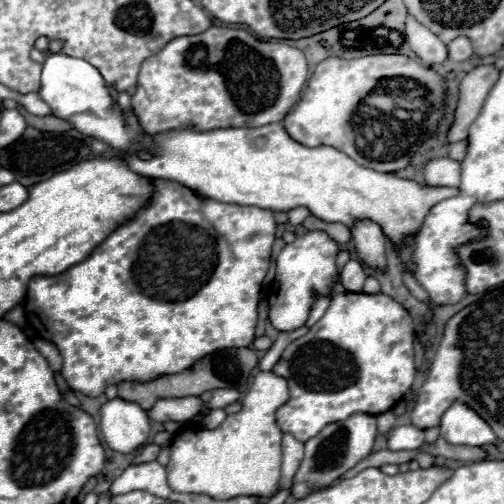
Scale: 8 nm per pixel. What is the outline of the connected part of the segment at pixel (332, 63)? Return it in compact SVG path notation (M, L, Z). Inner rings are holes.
M376 53L376 55L352 59L352 61L328 57L316 65L302 93L302 99L298 101L296 109L292 109L286 115L284 127L294 141L306 147L328 145L346 153L362 167L394 173L408 167L410 149L414 145L428 141L432 133L438 129L444 117L446 95L448 95L448 81L440 73L436 73L434 69L422 67L418 61L404 55Z

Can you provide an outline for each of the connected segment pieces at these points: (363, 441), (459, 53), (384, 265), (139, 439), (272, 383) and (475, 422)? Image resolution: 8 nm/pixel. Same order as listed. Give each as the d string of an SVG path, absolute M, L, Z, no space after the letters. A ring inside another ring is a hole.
M356 413L350 419L326 425L316 437L304 443L304 459L292 479L290 495L294 499L304 499L320 489L328 489L334 481L338 481L348 469L360 463L364 457L372 453L372 445L376 439L376 417Z
M456 37L456 41L448 43L448 57L452 61L466 61L472 55L472 43L468 37Z
M358 221L352 227L352 239L354 249L362 265L374 269L374 271L388 271L388 257L386 257L386 239L382 229L372 221Z
M116 397L102 405L100 429L112 451L134 453L144 447L150 437L150 419L136 403Z
M260 371L242 401L240 413L228 415L224 423L212 431L184 425L170 445L172 457L166 465L170 487L178 493L204 493L214 499L234 499L242 495L272 497L278 493L282 479L282 431L276 425L276 409L286 401L286 379L272 371Z
M454 401L440 419L440 437L444 437L452 445L492 445L496 435L492 427L468 405L460 405Z

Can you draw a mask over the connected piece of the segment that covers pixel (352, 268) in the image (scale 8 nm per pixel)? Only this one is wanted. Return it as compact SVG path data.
M350 259L340 273L340 281L342 281L346 291L360 293L364 287L364 281L366 281L366 273L364 273L364 267L360 265L360 261Z

